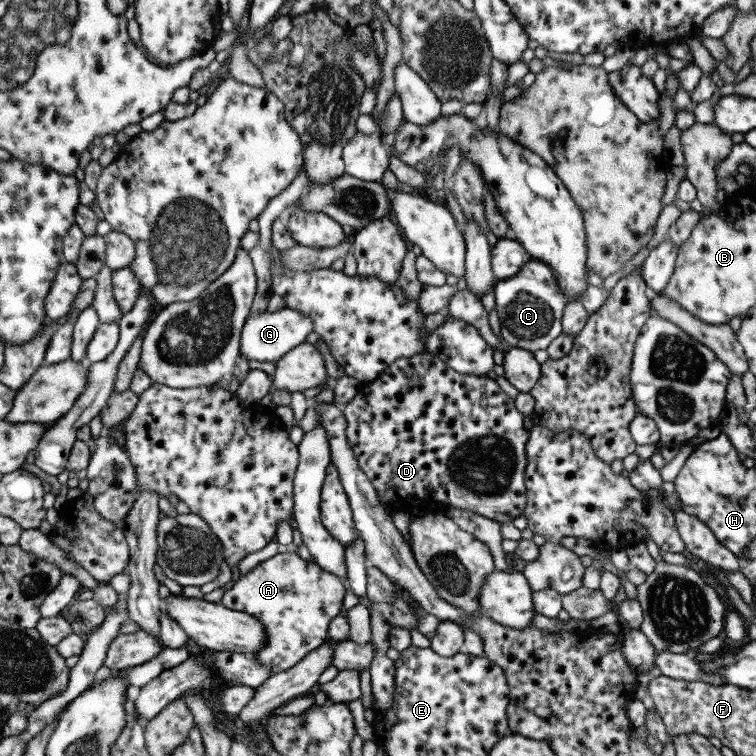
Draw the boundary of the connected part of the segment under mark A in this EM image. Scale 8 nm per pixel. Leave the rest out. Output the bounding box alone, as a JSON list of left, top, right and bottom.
[219,549,345,674]

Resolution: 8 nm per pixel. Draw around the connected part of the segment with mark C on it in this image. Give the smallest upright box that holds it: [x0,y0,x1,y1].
[492,259,568,353]

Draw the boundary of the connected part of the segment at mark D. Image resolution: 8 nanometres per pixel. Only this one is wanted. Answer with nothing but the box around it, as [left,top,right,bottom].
[344,353,528,522]

